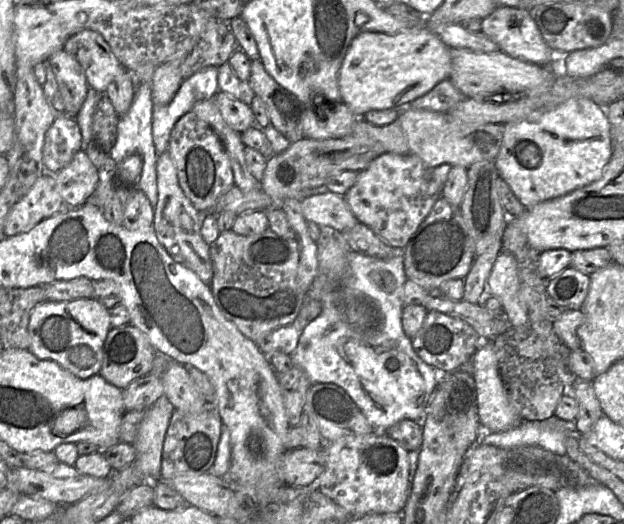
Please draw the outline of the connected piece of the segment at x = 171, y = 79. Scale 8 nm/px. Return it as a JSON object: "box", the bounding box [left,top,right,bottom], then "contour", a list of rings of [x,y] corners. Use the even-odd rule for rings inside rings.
{"box":[151,61,183,105],"contour":[[[167,61],[156,68],[151,81],[151,98],[153,104],[165,105],[176,94],[183,81],[180,70],[181,61]]]}

